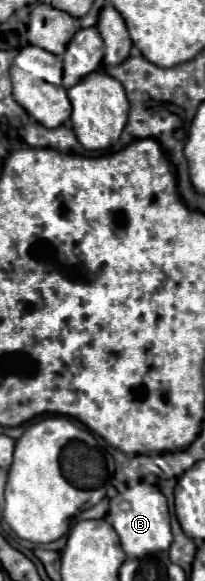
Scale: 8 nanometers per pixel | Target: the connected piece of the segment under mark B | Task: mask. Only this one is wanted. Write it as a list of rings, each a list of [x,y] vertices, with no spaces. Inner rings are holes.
[[[142,481],[128,487],[124,493],[116,495],[114,499],[110,499],[110,511],[106,519],[112,523],[114,531],[118,533],[122,549],[128,557],[144,557],[148,553],[166,551],[172,543],[168,503],[156,485],[148,485]]]

